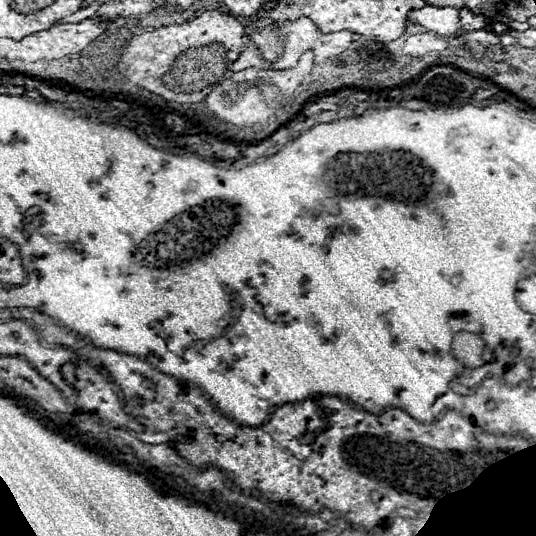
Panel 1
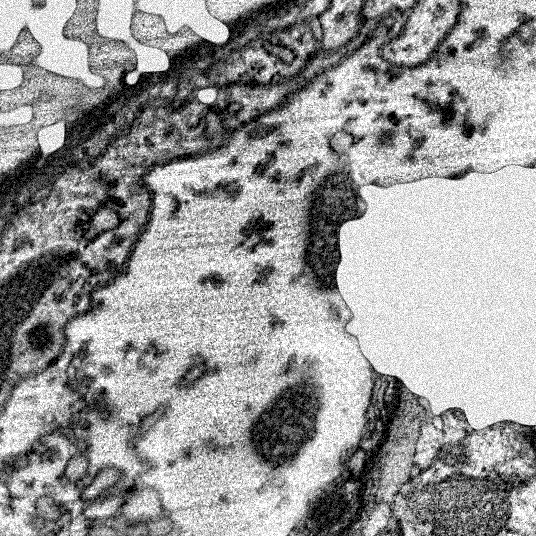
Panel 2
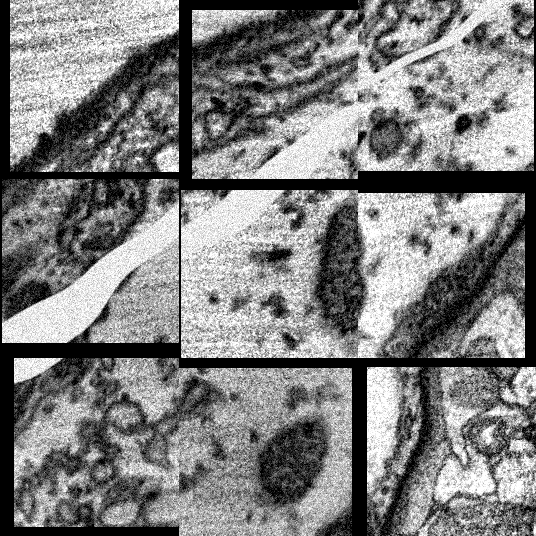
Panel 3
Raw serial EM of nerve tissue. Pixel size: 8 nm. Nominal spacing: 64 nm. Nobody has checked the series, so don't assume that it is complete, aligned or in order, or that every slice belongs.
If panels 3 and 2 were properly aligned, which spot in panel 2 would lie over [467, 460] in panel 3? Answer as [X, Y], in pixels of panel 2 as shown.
[444, 430]

